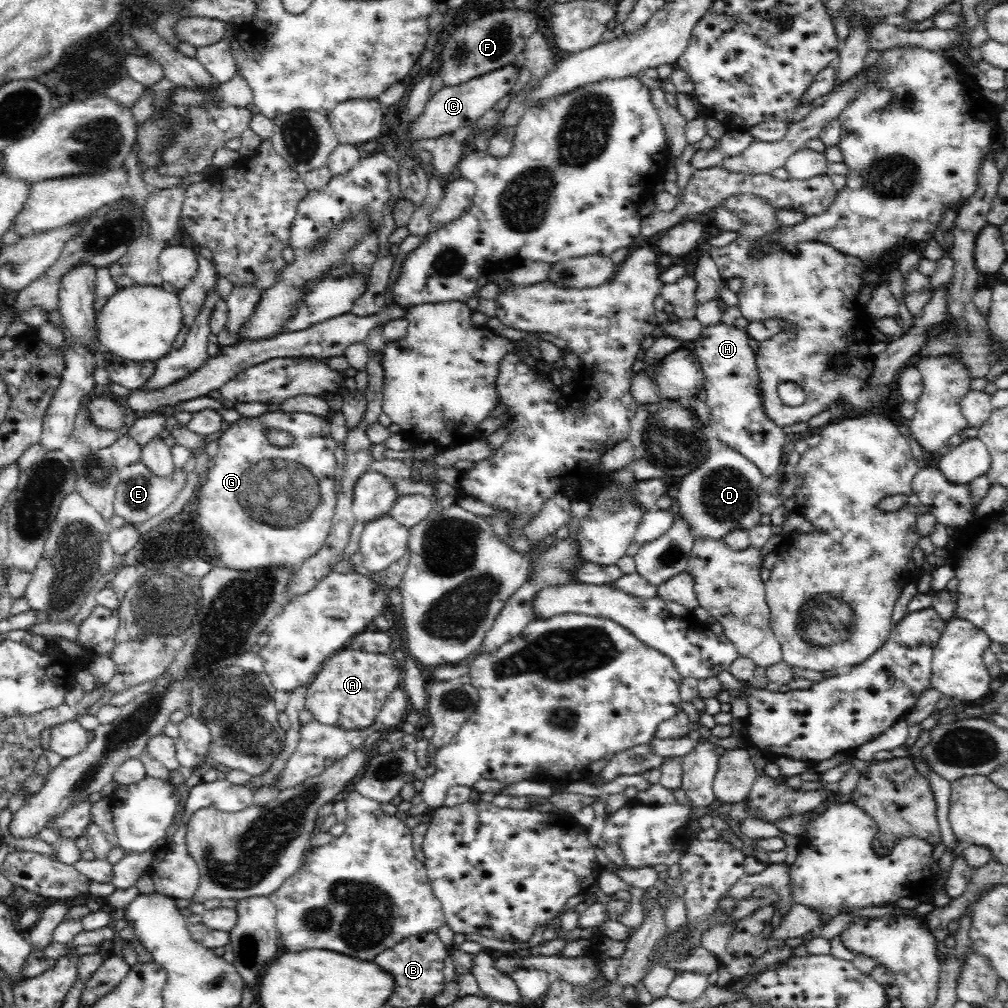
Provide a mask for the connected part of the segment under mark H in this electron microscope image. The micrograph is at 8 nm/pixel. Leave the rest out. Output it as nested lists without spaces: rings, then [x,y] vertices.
[[[718,322],[718,324],[702,328],[700,336],[691,343],[691,350],[696,359],[700,361],[705,374],[703,388],[707,394],[705,405],[709,410],[710,426],[716,431],[722,442],[725,442],[730,448],[736,449],[754,463],[764,478],[772,476],[782,466],[782,446],[784,446],[787,433],[774,421],[770,421],[764,413],[760,377],[758,377],[758,369],[756,369],[755,353],[749,346],[749,336],[744,329],[736,328],[733,324]]]

